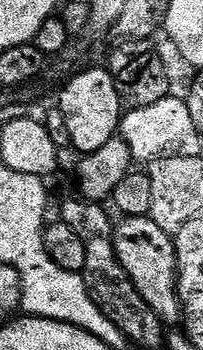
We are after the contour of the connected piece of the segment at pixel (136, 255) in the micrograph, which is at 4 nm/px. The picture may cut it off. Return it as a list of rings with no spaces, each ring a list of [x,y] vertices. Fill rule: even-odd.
[[[126,217],[116,222],[113,242],[123,271],[135,283],[135,291],[147,299],[151,311],[162,323],[180,326],[183,310],[177,294],[177,246],[171,234],[149,217]]]

